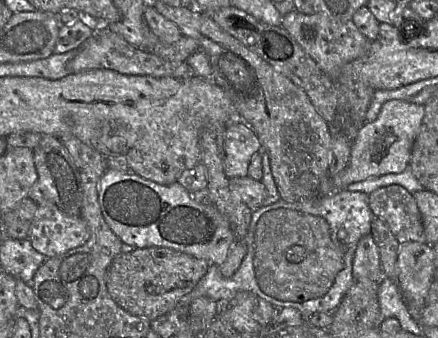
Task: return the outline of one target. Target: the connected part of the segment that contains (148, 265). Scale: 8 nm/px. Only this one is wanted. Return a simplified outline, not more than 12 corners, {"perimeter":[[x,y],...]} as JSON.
{"perimeter":[[169,248],[121,252],[107,271],[111,298],[153,321],[207,273]]}

